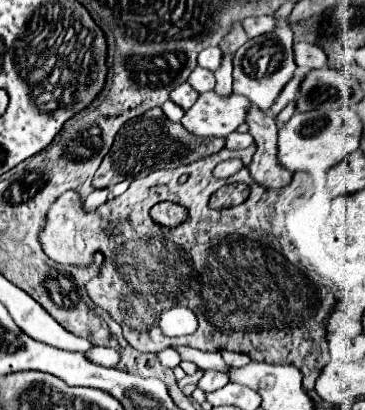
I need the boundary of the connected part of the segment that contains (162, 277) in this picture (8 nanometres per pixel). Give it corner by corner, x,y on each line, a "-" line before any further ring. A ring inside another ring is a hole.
255,144
245,150
227,150
203,158
199,162
179,166
173,170
157,170
145,178
133,180
129,190
103,204
95,212
87,212
79,200
77,192
65,192
49,210
47,226
41,232
41,246
51,260
61,264
89,264
93,252
101,252
105,256
105,266
111,266
111,272
99,272
87,284
87,294
95,304
105,308
123,328
125,340
139,352
161,352
173,344
193,346
203,352
231,350
249,354
255,362
275,362
275,364
291,364
299,368
303,374
303,388
307,392
313,390
321,368
329,362
327,352
327,330
325,320
329,318
333,300
327,296
325,282
307,266
291,264
275,252
275,238
295,238
295,236
275,236
275,212
279,212
279,190
267,190
251,180
249,162
255,154
-
239,158
243,160
243,168
229,178
215,178
213,168
223,160
-
181,174
189,174
185,184
179,182
-
231,182
245,182
251,188
249,198
227,210
209,208
209,198
213,190
219,190
-
161,200
169,200
181,204
189,210
189,220
177,228
165,228
151,220
149,210
-
181,304
191,308
199,318
199,328
191,336
183,338
167,338
159,330
159,316
167,308

